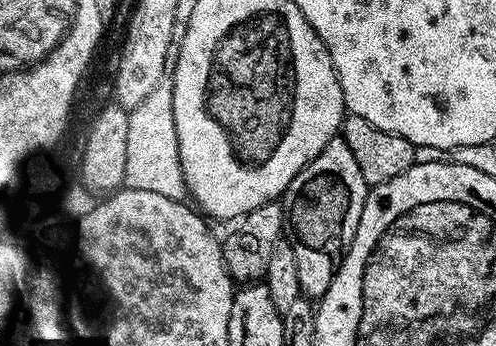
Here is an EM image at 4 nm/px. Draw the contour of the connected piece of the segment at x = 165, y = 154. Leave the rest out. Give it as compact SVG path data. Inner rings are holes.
M170 80L160 81L137 108L127 114L129 119L129 151L127 152L128 189L157 191L167 199L186 202L189 197L187 180L181 167L177 147L177 123L173 121L173 91Z

